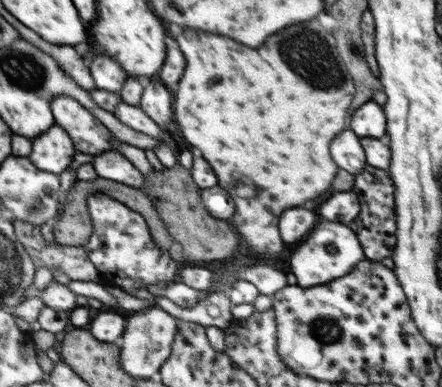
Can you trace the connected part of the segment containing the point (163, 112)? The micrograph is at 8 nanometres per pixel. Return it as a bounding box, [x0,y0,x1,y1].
[140,80,172,128]

